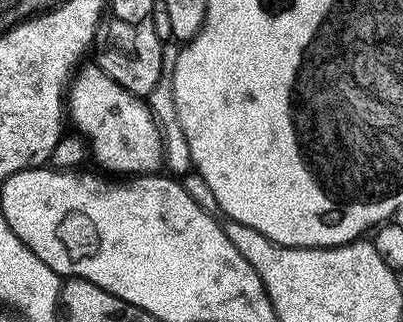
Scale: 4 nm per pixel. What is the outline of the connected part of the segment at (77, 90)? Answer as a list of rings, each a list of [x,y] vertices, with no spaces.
[[[86,64],[79,69],[68,90],[68,118],[79,130],[75,131],[84,139],[99,171],[110,176],[154,176],[163,169],[166,160],[163,130],[149,105],[120,88],[98,65]]]

